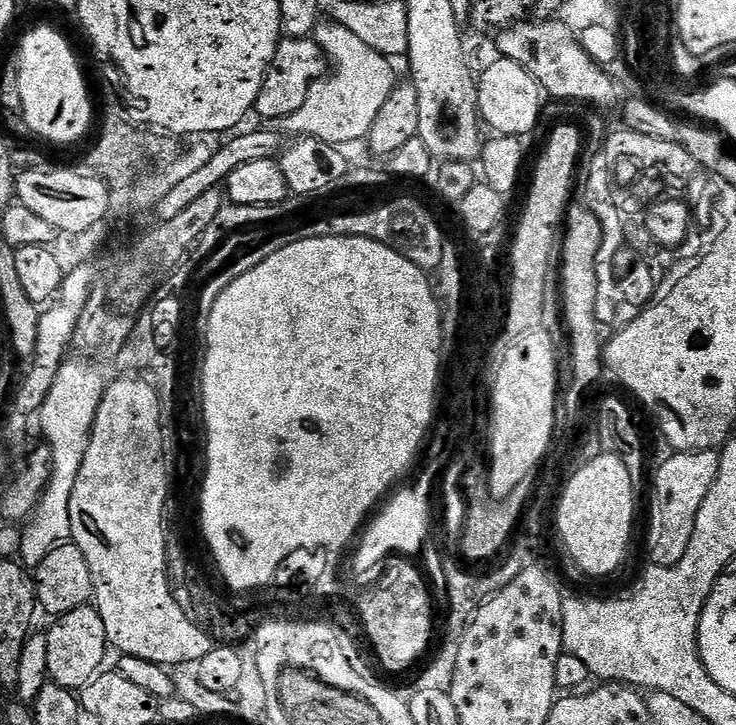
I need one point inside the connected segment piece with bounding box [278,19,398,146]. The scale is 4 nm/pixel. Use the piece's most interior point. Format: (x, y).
(340, 106)

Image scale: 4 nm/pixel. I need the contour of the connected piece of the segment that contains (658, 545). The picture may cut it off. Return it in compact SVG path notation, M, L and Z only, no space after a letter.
M677 452L660 464L652 480L652 505L648 508L648 556L657 568L673 568L682 562L682 554L694 538L694 524L698 522L698 510L710 494L710 486L718 478L720 452Z

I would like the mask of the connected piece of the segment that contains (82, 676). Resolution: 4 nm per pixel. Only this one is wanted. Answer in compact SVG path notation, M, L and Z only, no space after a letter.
M94 606L70 610L70 614L59 617L53 624L56 625L46 632L46 658L51 683L73 690L85 688L105 667L104 655L110 652L106 626Z

